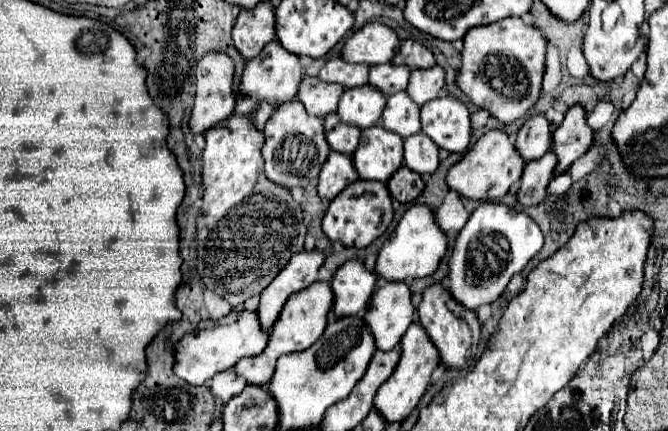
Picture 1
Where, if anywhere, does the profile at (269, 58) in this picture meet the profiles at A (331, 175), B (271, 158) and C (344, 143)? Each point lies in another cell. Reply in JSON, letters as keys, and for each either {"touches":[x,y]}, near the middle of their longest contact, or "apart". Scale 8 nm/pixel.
{"A":"apart","B":{"touches":[285,102]},"C":"apart"}

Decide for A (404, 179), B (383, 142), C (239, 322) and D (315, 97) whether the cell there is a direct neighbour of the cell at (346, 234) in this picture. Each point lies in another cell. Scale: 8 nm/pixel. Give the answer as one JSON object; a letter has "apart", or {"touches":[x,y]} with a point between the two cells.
{"A":{"touches":[388,191]},"B":{"touches":[372,180]},"C":"apart","D":"apart"}

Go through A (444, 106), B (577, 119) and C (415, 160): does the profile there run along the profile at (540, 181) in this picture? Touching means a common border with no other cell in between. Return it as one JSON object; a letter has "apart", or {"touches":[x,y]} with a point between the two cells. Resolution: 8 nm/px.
{"A":"apart","B":{"touches":[556,161]},"C":"apart"}

